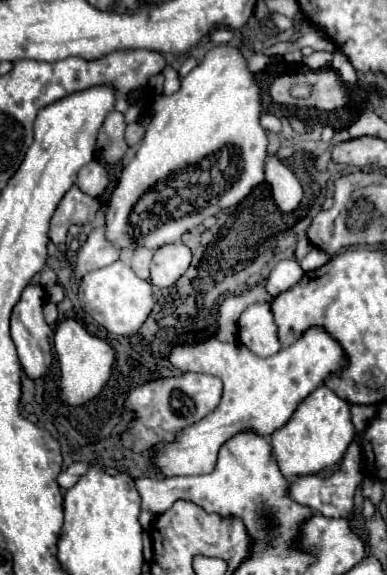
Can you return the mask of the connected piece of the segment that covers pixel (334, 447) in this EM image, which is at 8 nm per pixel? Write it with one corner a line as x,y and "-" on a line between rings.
323,385
303,399
281,429
271,433
271,453
279,465
279,471
287,479
293,475
313,475
339,463
353,437
355,427
351,423
349,403
339,399
329,387

